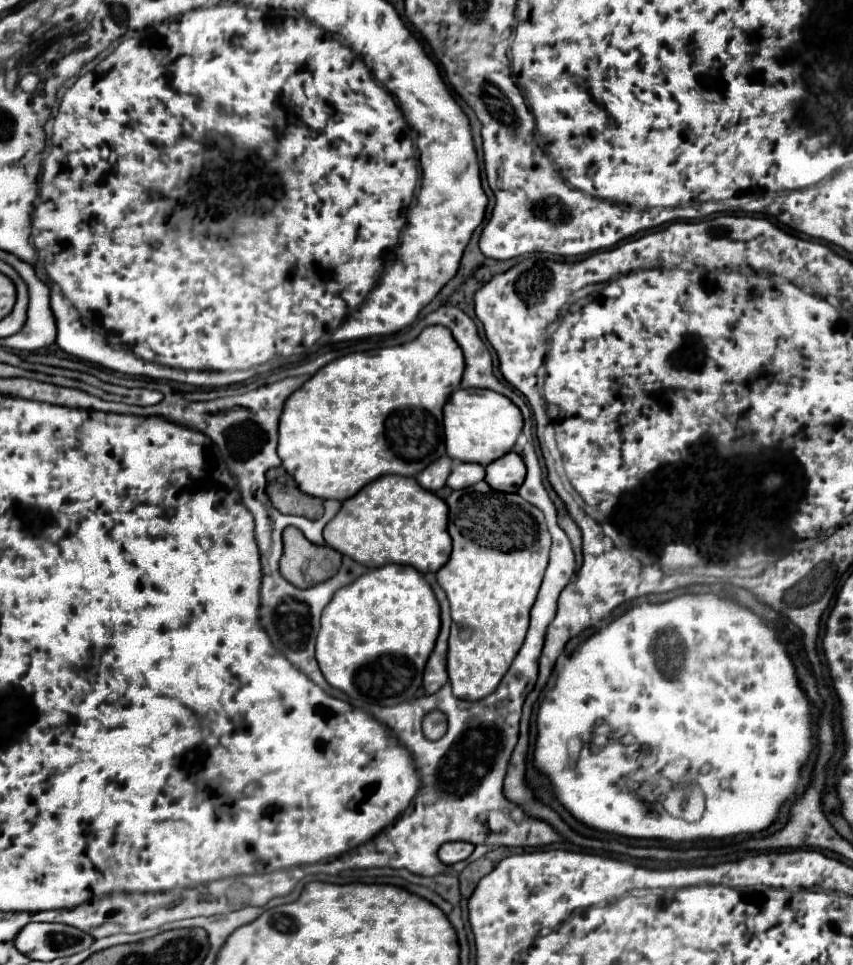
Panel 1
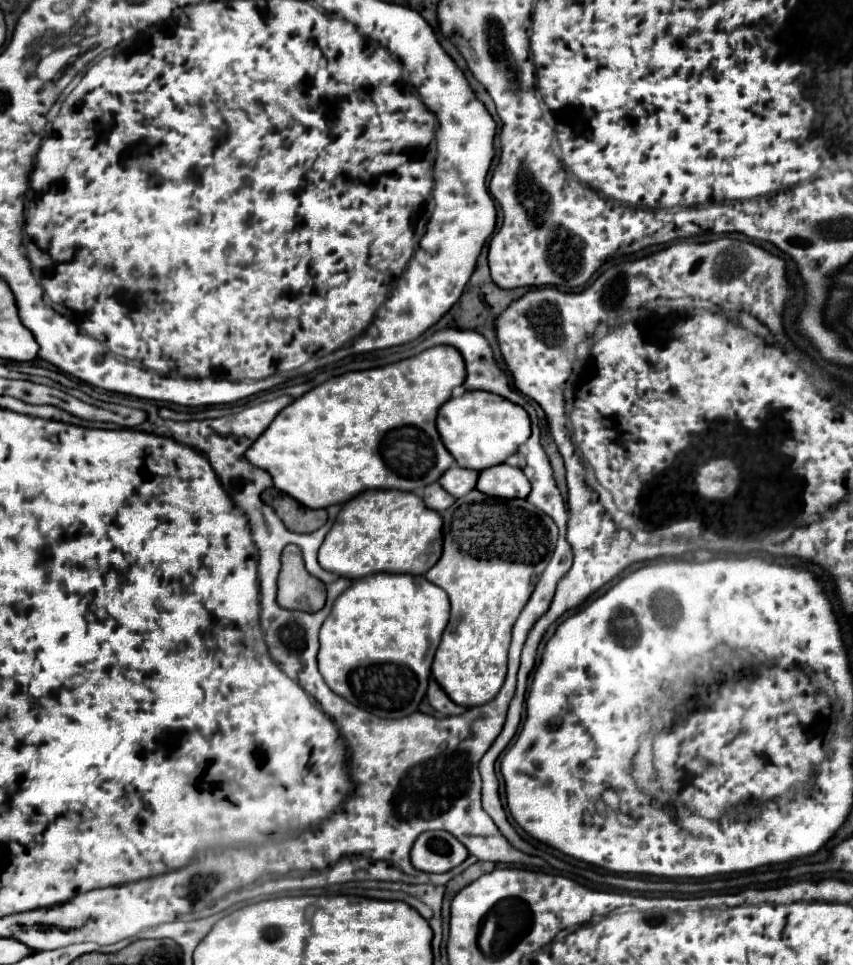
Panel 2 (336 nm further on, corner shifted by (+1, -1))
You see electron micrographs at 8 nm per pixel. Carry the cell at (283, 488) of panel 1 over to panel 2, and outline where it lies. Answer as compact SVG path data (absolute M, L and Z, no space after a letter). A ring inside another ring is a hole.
M268 488L266 492L262 492L262 500L270 504L282 518L286 528L294 532L312 532L318 526L322 526L328 518L326 510L310 510L276 488Z

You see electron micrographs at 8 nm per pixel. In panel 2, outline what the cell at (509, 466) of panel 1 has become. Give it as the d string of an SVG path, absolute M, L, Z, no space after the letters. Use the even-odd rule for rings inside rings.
M500 464L482 470L476 488L488 496L498 498L526 498L530 492L530 480L520 468Z

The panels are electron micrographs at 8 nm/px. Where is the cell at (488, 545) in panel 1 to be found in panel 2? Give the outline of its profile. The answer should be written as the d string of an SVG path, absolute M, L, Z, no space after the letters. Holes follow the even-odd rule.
M478 490L458 498L452 508L444 514L444 554L434 568L426 572L426 578L440 586L452 604L450 622L442 634L442 642L436 650L432 676L444 688L452 702L472 708L490 702L502 688L506 678L506 656L510 646L512 626L526 606L536 586L536 576L552 558L558 528L550 516L536 510L528 500L522 498L492 498Z

